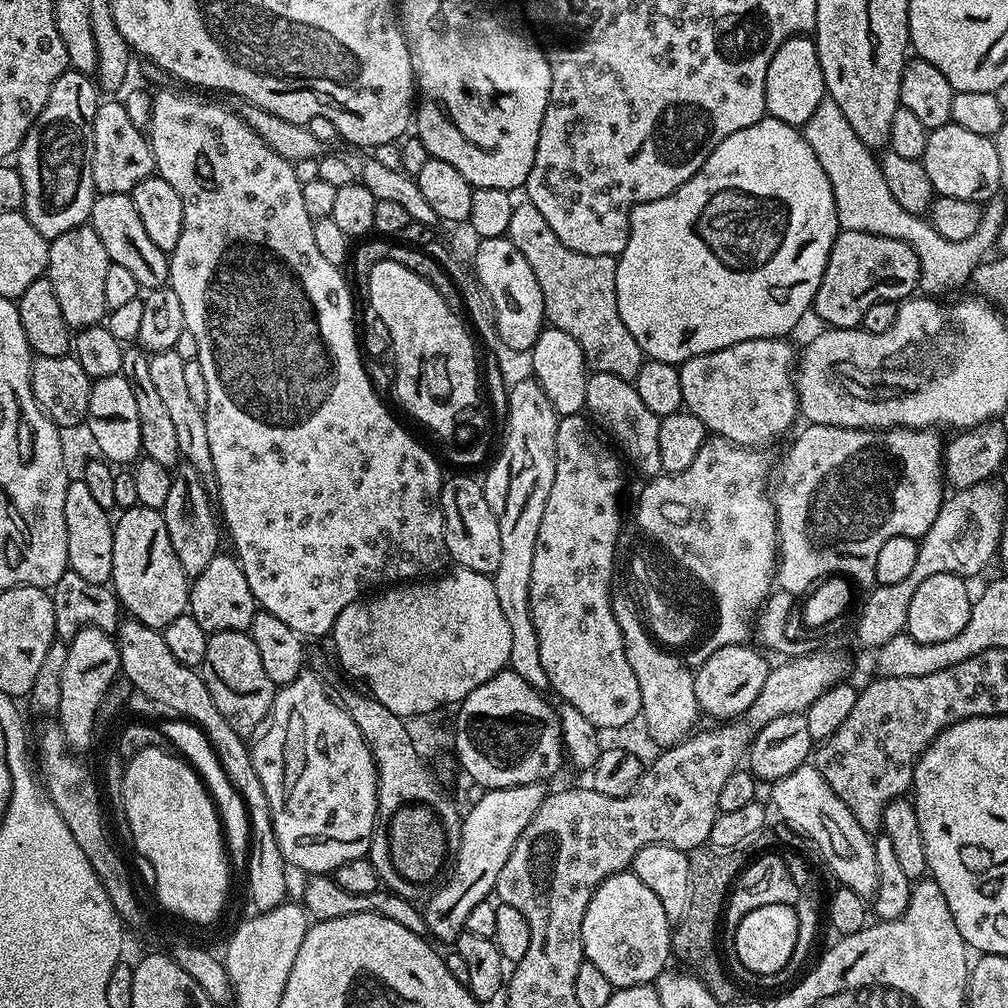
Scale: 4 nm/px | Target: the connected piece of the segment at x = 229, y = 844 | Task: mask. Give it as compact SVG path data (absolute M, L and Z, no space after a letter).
M168 718L172 720L159 721L158 727L160 735L165 741L173 740L176 743L175 751L183 759L187 760L200 779L204 781L205 788L208 789L208 795L211 796L216 811L220 814L222 831L226 841L226 855L233 869L245 867L249 853L249 822L247 808L244 805L243 798L239 796L238 790L230 784L230 779L226 778L223 768L216 757L215 750L210 746L210 742L204 737L204 732L197 724L183 718Z

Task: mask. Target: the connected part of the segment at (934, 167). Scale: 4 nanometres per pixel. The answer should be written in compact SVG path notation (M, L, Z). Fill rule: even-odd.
M949 122L929 131L922 163L936 196L985 202L1001 191L995 139L962 130L957 124Z

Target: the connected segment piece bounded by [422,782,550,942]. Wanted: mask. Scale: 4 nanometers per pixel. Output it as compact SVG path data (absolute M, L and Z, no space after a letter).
M530 782L509 788L490 788L468 808L469 812L463 813L460 847L454 853L450 875L431 893L432 897L427 897L428 905L422 908L431 935L436 935L440 940L455 941L464 931L471 908L493 895L498 874L502 874L502 866L506 866L506 858L510 858L514 842L518 842L522 830L530 826L530 818L534 818L542 802L550 795L549 789L544 787L541 782Z

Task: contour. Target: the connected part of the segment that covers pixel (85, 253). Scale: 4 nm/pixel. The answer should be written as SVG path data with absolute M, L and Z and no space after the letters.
M91 223L74 226L49 243L46 279L54 286L54 294L58 294L58 306L62 306L62 318L66 318L69 329L89 328L105 319L109 311L105 289L109 263L106 246L102 246L102 238L98 238Z

